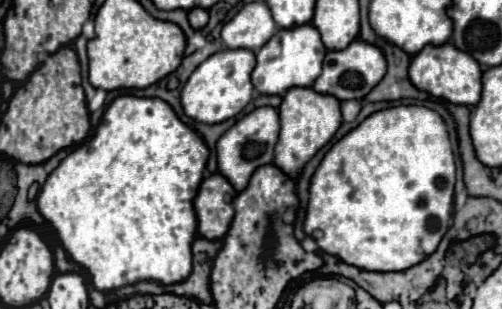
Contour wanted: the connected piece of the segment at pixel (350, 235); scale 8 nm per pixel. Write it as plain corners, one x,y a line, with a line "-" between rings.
394,106
394,108
378,110
378,112
370,114
364,122
360,122
354,130
350,130
344,138
340,138
322,158
320,166
316,168
316,172
310,180
310,200
308,200
308,208
306,208
304,232
316,240
316,244
322,252
326,252
330,256
338,256
346,264
358,266
362,270
376,270
376,272
408,270
410,266
416,266
418,262
426,260
430,254
434,254
442,236
446,234
452,212
454,212
454,182
456,182
454,154
452,154
446,124
436,110
430,110
426,106

